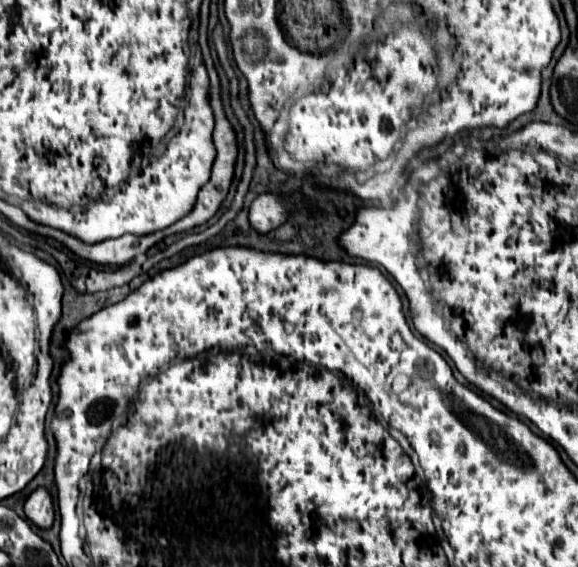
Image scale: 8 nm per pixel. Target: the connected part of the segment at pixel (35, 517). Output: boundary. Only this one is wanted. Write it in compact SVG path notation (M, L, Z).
M37 488L25 502L25 516L41 530L49 530L53 524L53 502L45 488Z

